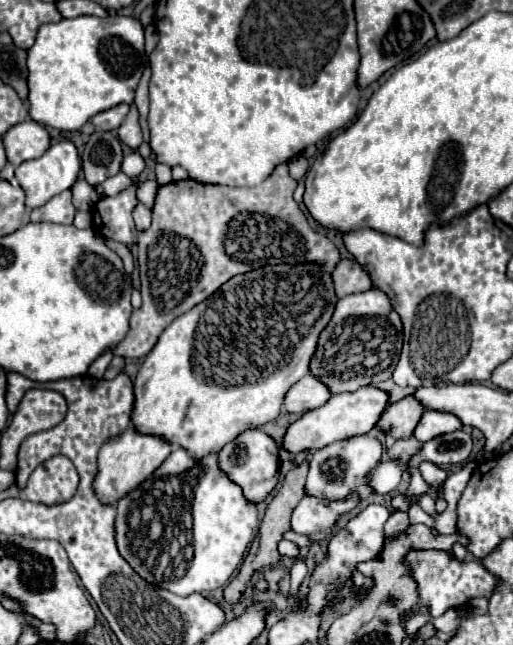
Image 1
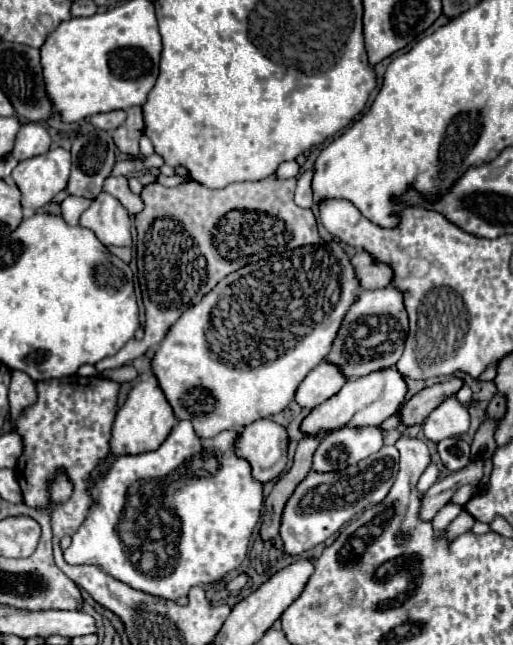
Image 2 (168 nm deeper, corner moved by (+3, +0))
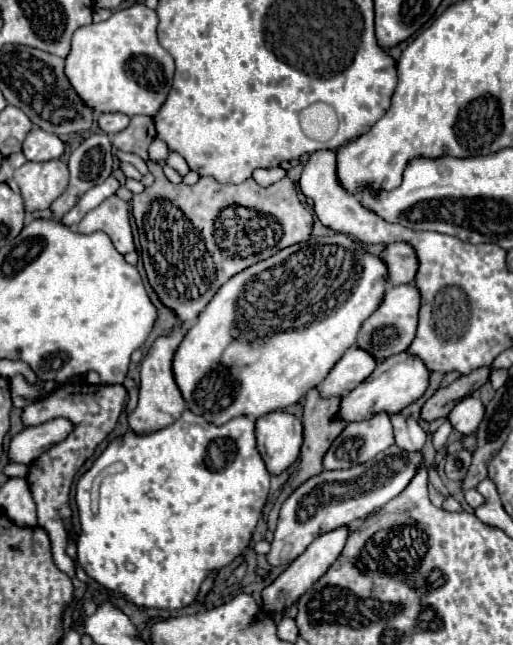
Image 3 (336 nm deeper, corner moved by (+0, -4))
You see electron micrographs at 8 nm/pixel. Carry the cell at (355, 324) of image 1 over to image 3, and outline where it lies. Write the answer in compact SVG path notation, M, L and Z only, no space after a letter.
M411 283L389 285L381 307L363 323L359 337L357 337L357 347L365 347L365 351L375 355L379 361L387 359L389 355L407 351L411 341L415 339L419 307L421 307L421 293L419 293L417 285L411 285Z

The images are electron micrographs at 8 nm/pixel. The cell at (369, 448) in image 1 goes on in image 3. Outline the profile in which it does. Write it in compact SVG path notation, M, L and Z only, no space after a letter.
M385 411L375 413L369 419L353 421L329 447L323 467L325 469L351 469L359 463L373 459L377 453L391 447L393 427Z

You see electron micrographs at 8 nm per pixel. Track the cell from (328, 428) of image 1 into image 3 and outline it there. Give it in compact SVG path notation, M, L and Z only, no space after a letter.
M407 351L391 355L377 365L377 369L369 375L369 379L365 379L349 395L345 395L345 399L341 401L341 419L349 423L361 421L361 419L369 419L377 411L387 411L389 415L393 415L393 411L401 411L403 407L417 401L427 391L429 375L431 375L429 369L419 357L413 357Z

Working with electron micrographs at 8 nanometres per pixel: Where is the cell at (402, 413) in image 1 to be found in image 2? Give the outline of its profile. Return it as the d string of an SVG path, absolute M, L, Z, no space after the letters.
M454 377L450 381L444 381L444 383L436 383L432 387L424 387L420 393L416 393L412 399L408 399L398 415L400 415L400 421L406 425L406 427L412 427L412 425L420 425L424 423L424 419L446 399L446 397L452 397L458 389L462 387L462 379Z

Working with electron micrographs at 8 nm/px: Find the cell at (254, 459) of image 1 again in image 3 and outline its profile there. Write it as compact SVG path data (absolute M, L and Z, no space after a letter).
M271 411L257 419L257 445L269 473L283 473L291 467L303 445L303 423L287 411Z

